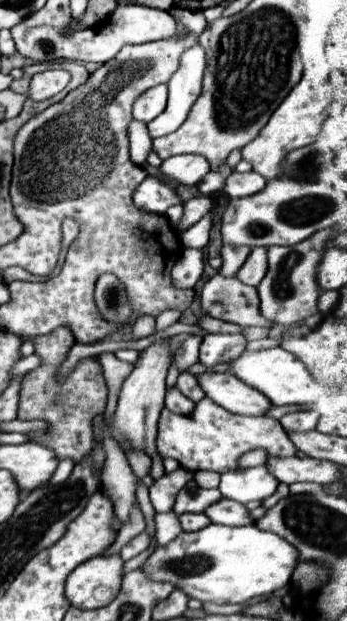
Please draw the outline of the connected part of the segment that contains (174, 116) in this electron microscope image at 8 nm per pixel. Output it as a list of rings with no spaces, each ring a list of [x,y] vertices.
[[[195,43],[191,49],[187,49],[181,55],[179,69],[173,73],[167,85],[169,87],[167,109],[159,117],[147,123],[149,135],[153,139],[161,135],[169,135],[185,123],[193,103],[201,95],[201,81],[203,81],[205,68],[206,53],[199,43]]]

